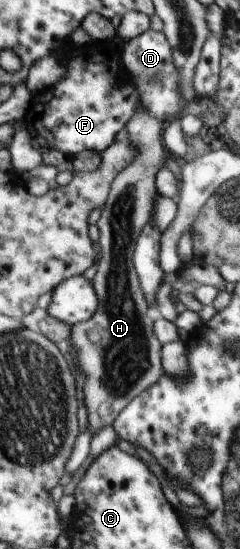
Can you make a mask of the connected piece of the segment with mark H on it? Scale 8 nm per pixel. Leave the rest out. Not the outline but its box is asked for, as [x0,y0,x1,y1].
[70,106,165,435]

